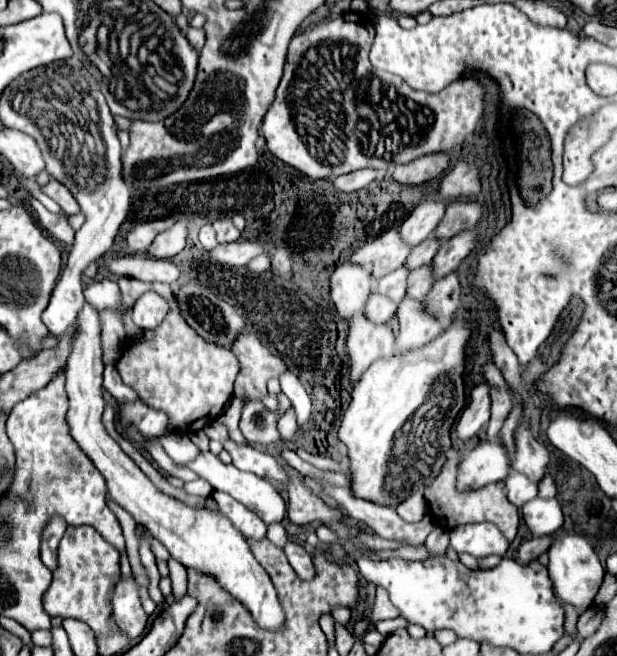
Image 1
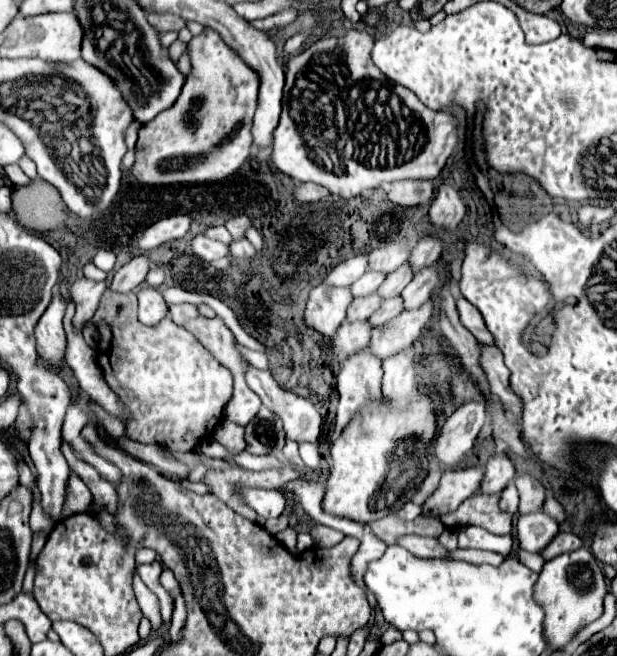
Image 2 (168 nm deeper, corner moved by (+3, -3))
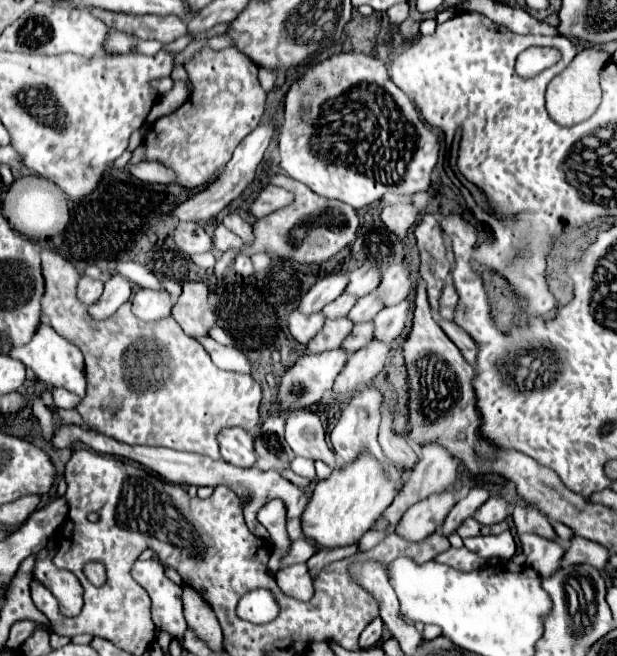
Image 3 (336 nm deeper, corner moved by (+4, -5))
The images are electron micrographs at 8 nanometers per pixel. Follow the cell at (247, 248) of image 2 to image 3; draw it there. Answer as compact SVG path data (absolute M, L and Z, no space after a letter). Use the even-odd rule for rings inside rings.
M236 256L236 260L234 260L234 270L236 270L240 276L252 276L252 274L254 274L252 260L250 260L248 256Z

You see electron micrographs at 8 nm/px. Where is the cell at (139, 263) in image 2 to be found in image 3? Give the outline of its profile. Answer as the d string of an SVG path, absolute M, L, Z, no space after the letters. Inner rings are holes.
M120 274L110 276L104 282L102 296L92 306L88 306L88 314L94 320L106 320L130 298L130 294L132 294L132 284L124 276Z

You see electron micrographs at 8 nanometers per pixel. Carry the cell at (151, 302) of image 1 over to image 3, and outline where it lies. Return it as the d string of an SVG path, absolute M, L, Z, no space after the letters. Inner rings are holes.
M140 288L132 298L132 312L146 322L154 322L170 316L172 306L174 306L172 296L166 290Z

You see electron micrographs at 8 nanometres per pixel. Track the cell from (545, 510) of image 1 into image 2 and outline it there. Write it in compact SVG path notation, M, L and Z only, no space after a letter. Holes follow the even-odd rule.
M543 510L519 516L517 538L519 546L527 552L541 552L557 532L559 532L557 520L545 514Z

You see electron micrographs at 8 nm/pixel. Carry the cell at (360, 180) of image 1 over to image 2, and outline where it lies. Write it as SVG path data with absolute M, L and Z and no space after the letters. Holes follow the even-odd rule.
M309 182L309 184L299 184L295 188L295 198L301 202L317 202L323 198L333 198L333 194L325 186Z

